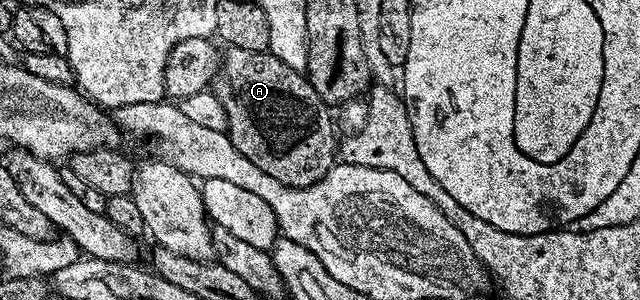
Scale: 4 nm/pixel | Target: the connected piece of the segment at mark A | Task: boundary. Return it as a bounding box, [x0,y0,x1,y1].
[213,47,337,187]

